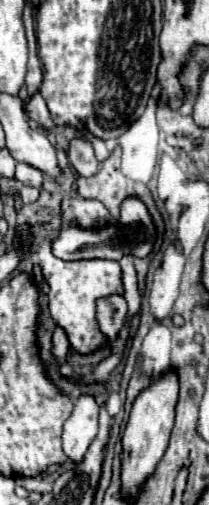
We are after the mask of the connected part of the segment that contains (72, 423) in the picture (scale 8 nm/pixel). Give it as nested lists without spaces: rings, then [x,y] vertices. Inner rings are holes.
[[[80,396],[74,404],[72,416],[64,424],[64,454],[80,464],[84,454],[88,452],[92,440],[98,434],[98,404],[92,396]]]

